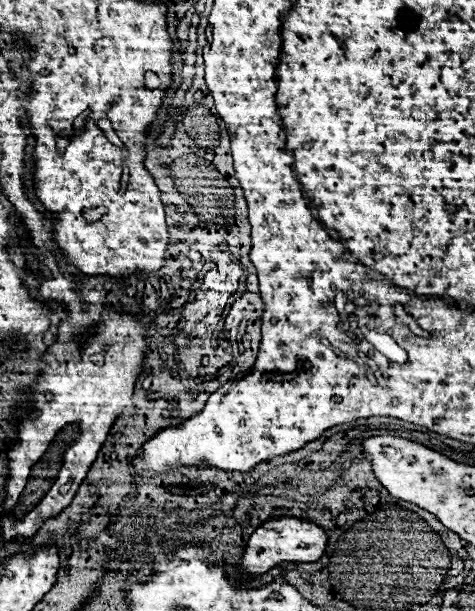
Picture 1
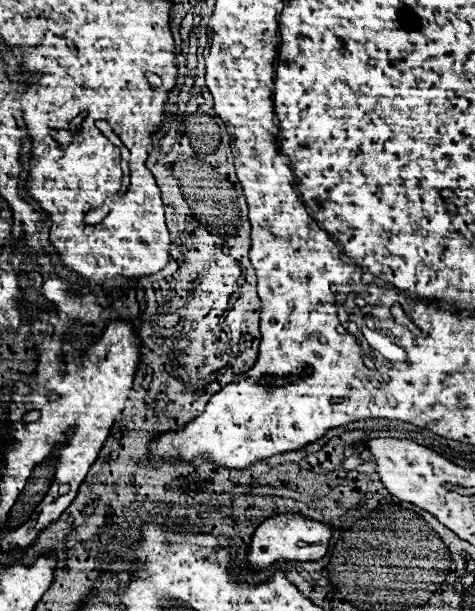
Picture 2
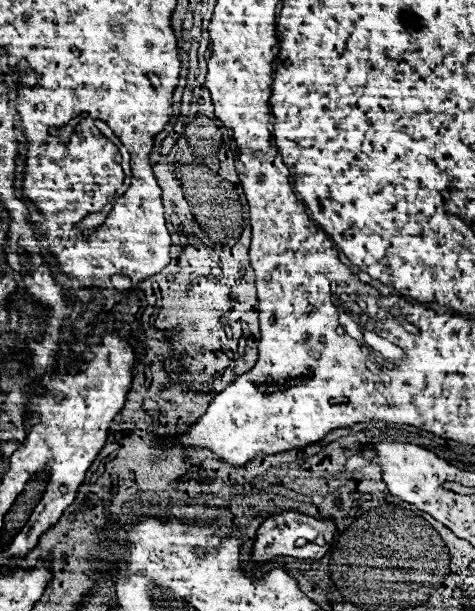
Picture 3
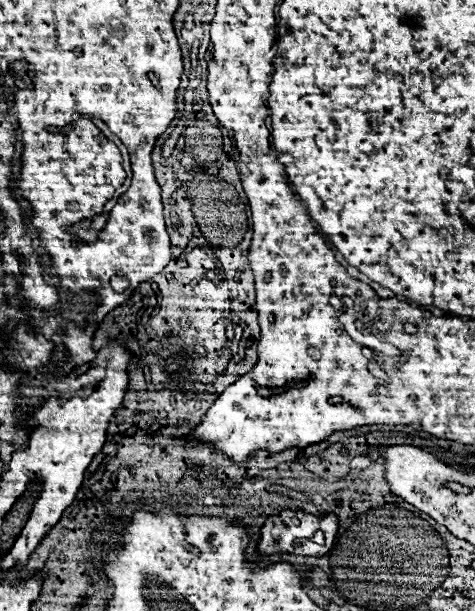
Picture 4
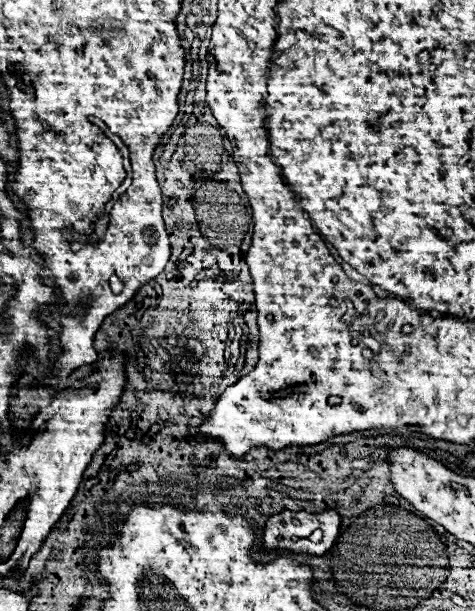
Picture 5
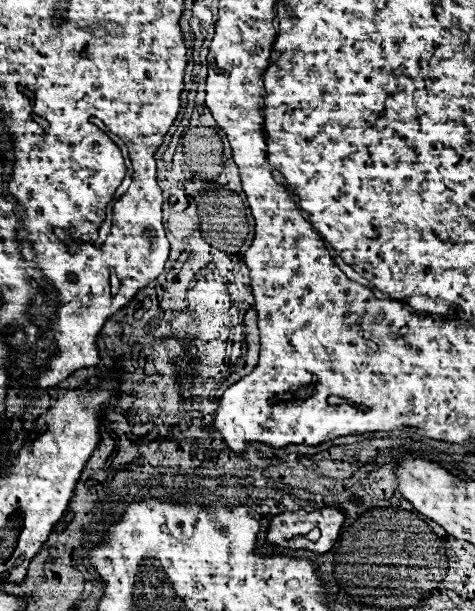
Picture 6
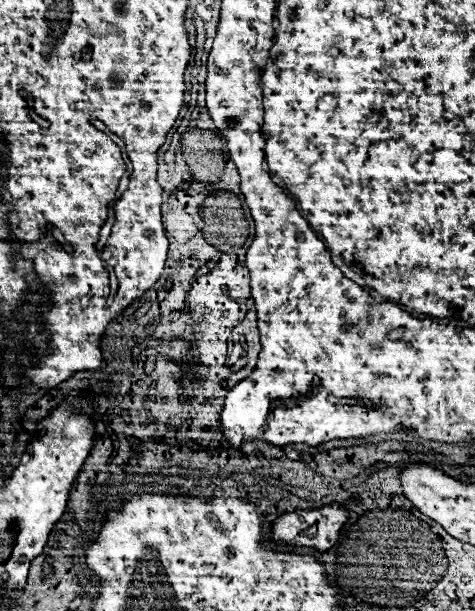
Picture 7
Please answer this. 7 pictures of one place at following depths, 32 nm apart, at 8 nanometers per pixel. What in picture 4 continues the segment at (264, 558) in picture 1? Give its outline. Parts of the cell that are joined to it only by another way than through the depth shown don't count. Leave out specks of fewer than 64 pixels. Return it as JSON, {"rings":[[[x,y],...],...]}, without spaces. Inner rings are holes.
{"rings":[[[284,510],[278,516],[270,516],[264,526],[260,528],[260,542],[256,546],[258,556],[274,556],[274,554],[298,554],[298,556],[314,556],[322,558],[334,544],[334,536],[338,530],[338,520],[334,514],[328,516],[312,516],[304,512],[294,512],[294,510]],[[322,530],[324,532],[324,544],[312,544],[310,538]]]}

